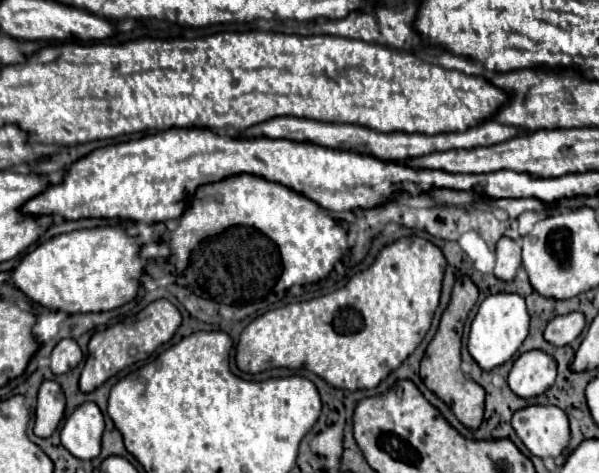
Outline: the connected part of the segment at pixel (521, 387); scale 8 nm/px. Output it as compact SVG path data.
M542 351L522 353L508 375L508 385L520 399L544 395L556 379L556 361Z

